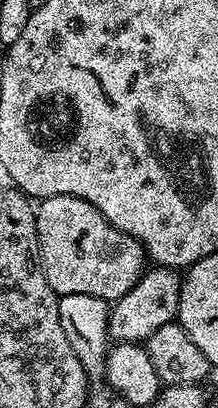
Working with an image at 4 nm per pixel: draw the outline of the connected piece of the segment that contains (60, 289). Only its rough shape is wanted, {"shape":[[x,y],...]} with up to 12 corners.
{"shape":[[86,200],[37,203],[55,294],[117,300],[146,249]]}

